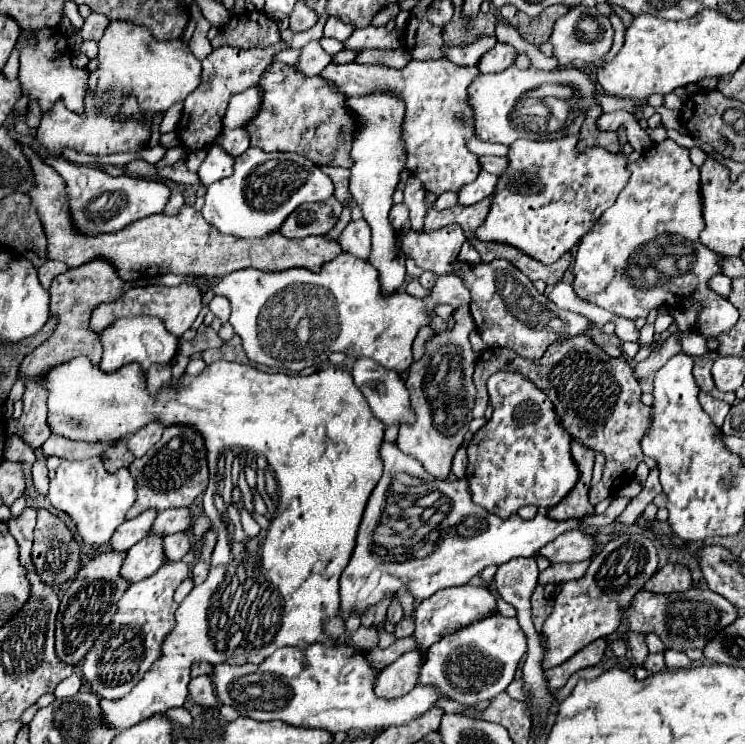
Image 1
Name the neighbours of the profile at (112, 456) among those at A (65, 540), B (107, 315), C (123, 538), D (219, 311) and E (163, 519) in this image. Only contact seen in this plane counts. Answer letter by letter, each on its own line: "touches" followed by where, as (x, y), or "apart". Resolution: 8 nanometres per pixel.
A: apart
B: apart
C: apart
D: apart
E: apart

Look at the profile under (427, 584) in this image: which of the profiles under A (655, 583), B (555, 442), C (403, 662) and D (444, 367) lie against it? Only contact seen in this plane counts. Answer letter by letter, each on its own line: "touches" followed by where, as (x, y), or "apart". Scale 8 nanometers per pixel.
A: apart
B: touches (484, 507)
C: apart
D: touches (419, 462)

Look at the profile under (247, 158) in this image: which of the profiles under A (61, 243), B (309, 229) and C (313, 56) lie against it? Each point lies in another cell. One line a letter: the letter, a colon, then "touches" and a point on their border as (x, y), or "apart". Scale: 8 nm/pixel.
A: touches (233, 235)
B: touches (298, 207)
C: apart

